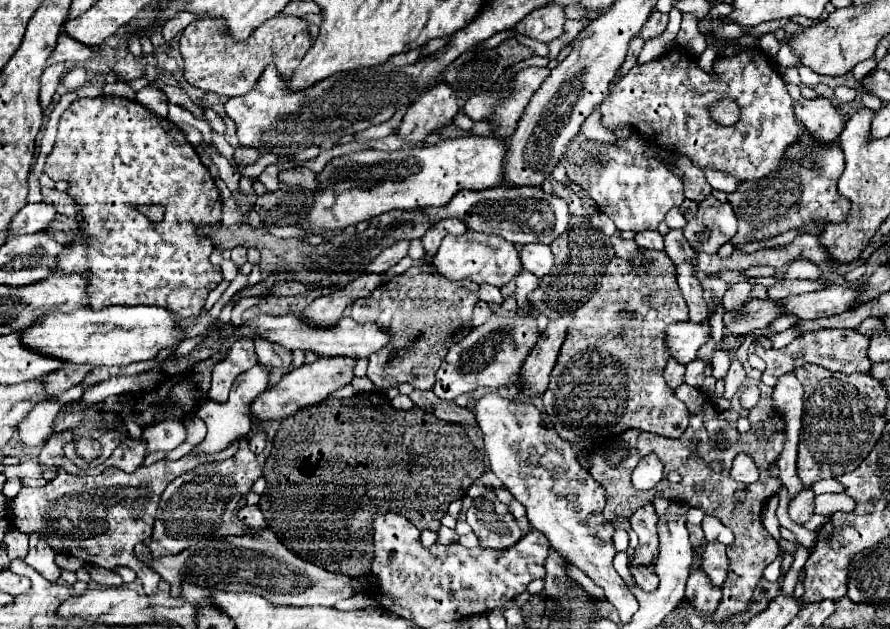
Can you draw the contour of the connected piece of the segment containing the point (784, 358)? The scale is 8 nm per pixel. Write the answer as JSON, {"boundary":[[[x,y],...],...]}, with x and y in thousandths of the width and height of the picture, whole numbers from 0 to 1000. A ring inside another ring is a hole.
{"boundary":[[[916,525],[916,528],[904,528],[902,534],[898,534],[893,544],[889,544],[887,550],[878,553],[878,556],[857,556],[855,547],[851,547],[851,563],[860,572],[862,585],[857,591],[857,610],[862,614],[871,614],[873,601],[882,591],[889,591],[891,585],[900,582],[900,579],[920,579],[925,585],[931,585],[936,591],[976,591],[979,576],[974,569],[974,553],[976,553],[976,537],[961,528],[961,525]]]}

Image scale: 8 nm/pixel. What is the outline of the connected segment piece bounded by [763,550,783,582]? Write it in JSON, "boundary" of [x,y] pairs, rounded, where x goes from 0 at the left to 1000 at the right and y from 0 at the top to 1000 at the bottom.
{"boundary":[[[878,874],[878,881],[875,881],[875,887],[857,906],[857,919],[860,919],[860,922],[864,922],[864,925],[873,925],[875,913],[878,913],[878,884],[880,884],[880,874]]]}

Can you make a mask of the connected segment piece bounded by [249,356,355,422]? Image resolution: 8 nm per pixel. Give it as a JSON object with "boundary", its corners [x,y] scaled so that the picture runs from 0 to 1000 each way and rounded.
{"boundary":[[[379,566],[374,572],[358,569],[352,579],[340,579],[331,588],[322,591],[309,614],[300,617],[298,623],[293,623],[293,630],[289,630],[289,636],[282,639],[282,645],[280,645],[282,668],[291,668],[291,671],[318,668],[338,649],[358,642],[372,623],[385,617],[388,610],[392,610],[397,604],[397,582],[399,582],[399,572],[388,572],[385,566]]]}

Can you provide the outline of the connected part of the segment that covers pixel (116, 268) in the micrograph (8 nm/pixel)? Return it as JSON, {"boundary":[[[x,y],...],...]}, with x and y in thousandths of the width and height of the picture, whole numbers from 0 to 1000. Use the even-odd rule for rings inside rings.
{"boundary":[[[89,156],[66,191],[64,226],[53,248],[51,277],[62,289],[80,289],[78,308],[91,324],[91,356],[98,378],[87,378],[73,394],[64,429],[98,436],[102,490],[172,483],[190,490],[199,502],[221,502],[228,493],[235,461],[251,442],[248,426],[235,417],[235,404],[242,394],[239,385],[221,378],[219,362],[248,353],[248,312],[224,245],[194,194],[179,188],[145,156]],[[170,324],[185,331],[181,353],[170,353],[154,334]]]}

